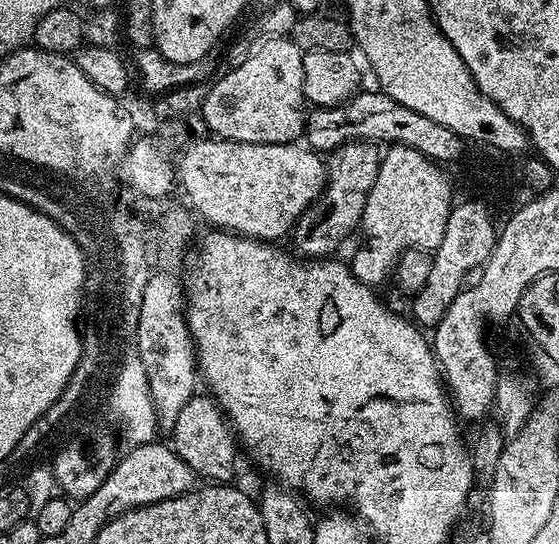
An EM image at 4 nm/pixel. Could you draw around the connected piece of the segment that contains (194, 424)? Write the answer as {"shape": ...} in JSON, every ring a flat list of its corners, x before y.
{"shape":[[197,393,186,405,182,405,182,413,178,413,178,421,170,436,171,446,190,465,197,476,208,481,228,481,236,471,236,451,238,440,220,406,208,393]]}

